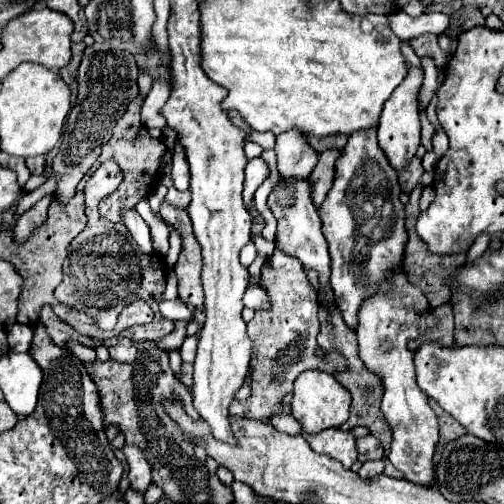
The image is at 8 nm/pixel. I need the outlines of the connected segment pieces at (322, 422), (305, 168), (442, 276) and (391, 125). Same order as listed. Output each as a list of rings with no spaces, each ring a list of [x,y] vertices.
[[[304,371],[294,383],[294,399],[292,399],[292,415],[302,425],[304,433],[320,433],[330,427],[340,427],[348,421],[352,395],[346,387],[342,387],[332,375],[324,371]]]
[[[286,131],[276,137],[278,173],[280,177],[308,177],[318,161],[318,153],[306,143],[300,131]]]
[[[416,187],[414,191],[416,191],[416,193],[410,195],[408,205],[406,205],[408,245],[406,245],[406,251],[404,251],[404,263],[402,263],[402,267],[404,267],[404,273],[408,275],[408,281],[410,281],[414,287],[420,287],[420,291],[424,291],[424,297],[428,299],[430,307],[436,309],[436,307],[440,307],[442,303],[448,301],[448,297],[450,297],[450,287],[444,285],[444,281],[446,281],[448,275],[454,273],[456,267],[460,267],[460,265],[466,263],[466,253],[458,253],[458,255],[432,255],[432,253],[424,247],[422,239],[416,235],[416,219],[418,219],[418,215],[420,215],[418,199],[420,199],[420,191],[422,191],[422,189]]]
[[[410,67],[408,75],[404,77],[404,83],[396,87],[392,93],[392,99],[384,103],[384,111],[380,113],[380,123],[378,123],[378,143],[384,149],[386,157],[390,159],[390,165],[400,171],[402,167],[408,165],[408,161],[414,157],[418,145],[420,145],[420,115],[418,115],[418,91],[424,79],[422,67]]]

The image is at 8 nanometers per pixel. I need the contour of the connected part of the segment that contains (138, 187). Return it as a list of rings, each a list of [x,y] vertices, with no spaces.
[[[136,97],[128,111],[122,115],[122,119],[116,123],[114,133],[108,141],[108,147],[104,147],[106,151],[102,151],[100,159],[114,159],[124,175],[120,187],[104,197],[102,207],[102,217],[108,217],[108,221],[118,223],[120,221],[120,211],[124,207],[134,207],[144,195],[148,195],[154,187],[156,187],[156,179],[158,179],[158,167],[162,161],[162,155],[166,151],[166,145],[162,143],[162,139],[152,139],[146,131],[146,127],[140,123],[140,109],[142,109],[142,97]]]

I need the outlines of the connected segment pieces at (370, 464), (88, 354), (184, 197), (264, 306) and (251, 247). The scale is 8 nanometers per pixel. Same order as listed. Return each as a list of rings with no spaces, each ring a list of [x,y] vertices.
[[[380,459],[380,461],[366,461],[366,463],[360,467],[358,475],[360,475],[362,479],[372,479],[372,477],[380,475],[382,471],[384,471],[384,461],[382,461],[382,459]]]
[[[68,339],[66,345],[68,345],[68,349],[70,349],[70,351],[80,359],[80,361],[84,361],[84,363],[92,363],[92,361],[96,359],[94,349],[90,349],[90,347],[86,347],[86,345],[74,341],[74,339]]]
[[[170,189],[166,195],[166,201],[172,203],[178,209],[186,209],[190,205],[190,193],[182,193],[178,189]]]
[[[248,287],[248,291],[244,293],[244,305],[254,309],[254,311],[268,311],[270,309],[270,299],[268,293],[260,287]]]
[[[251,241],[249,244],[247,244],[242,248],[242,251],[240,252],[239,255],[240,263],[244,267],[248,268],[254,262],[256,256],[257,256],[257,250],[255,245]]]

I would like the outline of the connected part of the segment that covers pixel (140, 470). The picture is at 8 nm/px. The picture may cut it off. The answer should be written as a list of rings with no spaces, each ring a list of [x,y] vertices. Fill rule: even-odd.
[[[126,445],[124,455],[128,459],[128,481],[130,487],[136,491],[146,491],[148,485],[152,483],[152,467],[146,463],[144,459],[144,451],[140,451],[140,447],[136,445]]]

